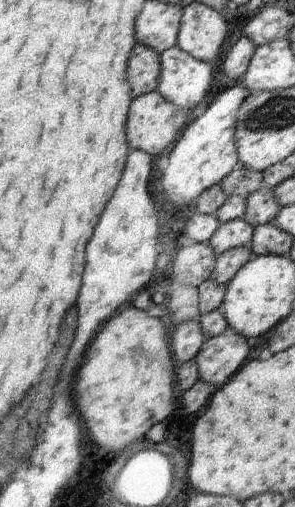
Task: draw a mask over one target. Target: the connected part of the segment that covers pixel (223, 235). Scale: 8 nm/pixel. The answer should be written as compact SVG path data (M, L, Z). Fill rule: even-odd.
M238 218L222 223L207 244L217 256L231 249L249 246L253 231L254 228L244 218Z

